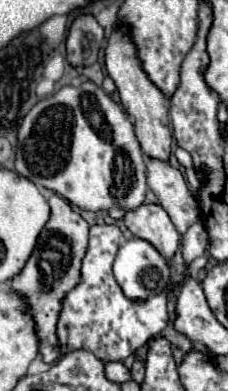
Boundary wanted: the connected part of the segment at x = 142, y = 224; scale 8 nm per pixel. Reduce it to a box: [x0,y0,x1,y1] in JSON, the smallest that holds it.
[125,203,179,259]

